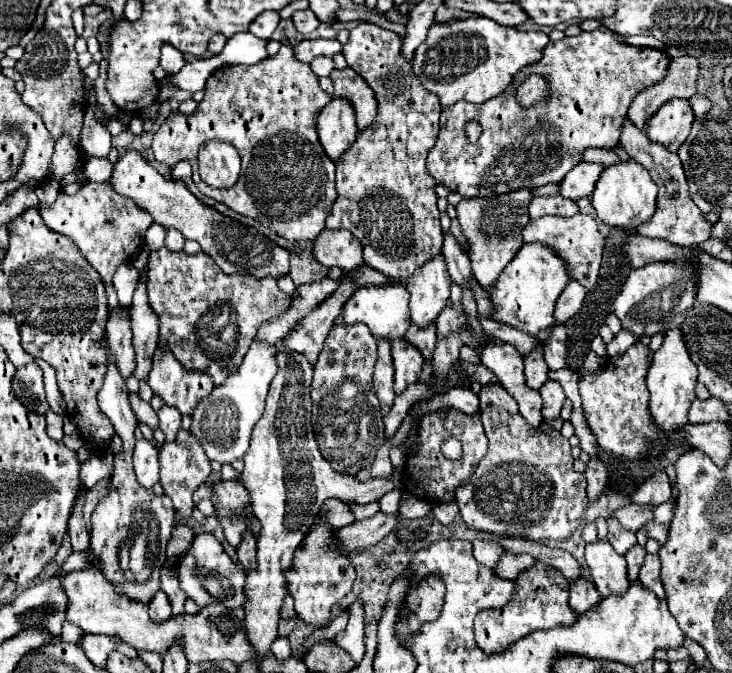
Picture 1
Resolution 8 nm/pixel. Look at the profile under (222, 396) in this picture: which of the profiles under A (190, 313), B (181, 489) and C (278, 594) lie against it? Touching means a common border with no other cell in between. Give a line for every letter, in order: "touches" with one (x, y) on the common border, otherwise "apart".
A: touches (238, 366)
B: touches (200, 445)
C: touches (265, 402)

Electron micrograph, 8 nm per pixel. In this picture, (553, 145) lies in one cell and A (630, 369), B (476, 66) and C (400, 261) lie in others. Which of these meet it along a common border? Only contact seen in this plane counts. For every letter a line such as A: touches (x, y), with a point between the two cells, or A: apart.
A: apart
B: touches (505, 89)
C: touches (432, 148)

